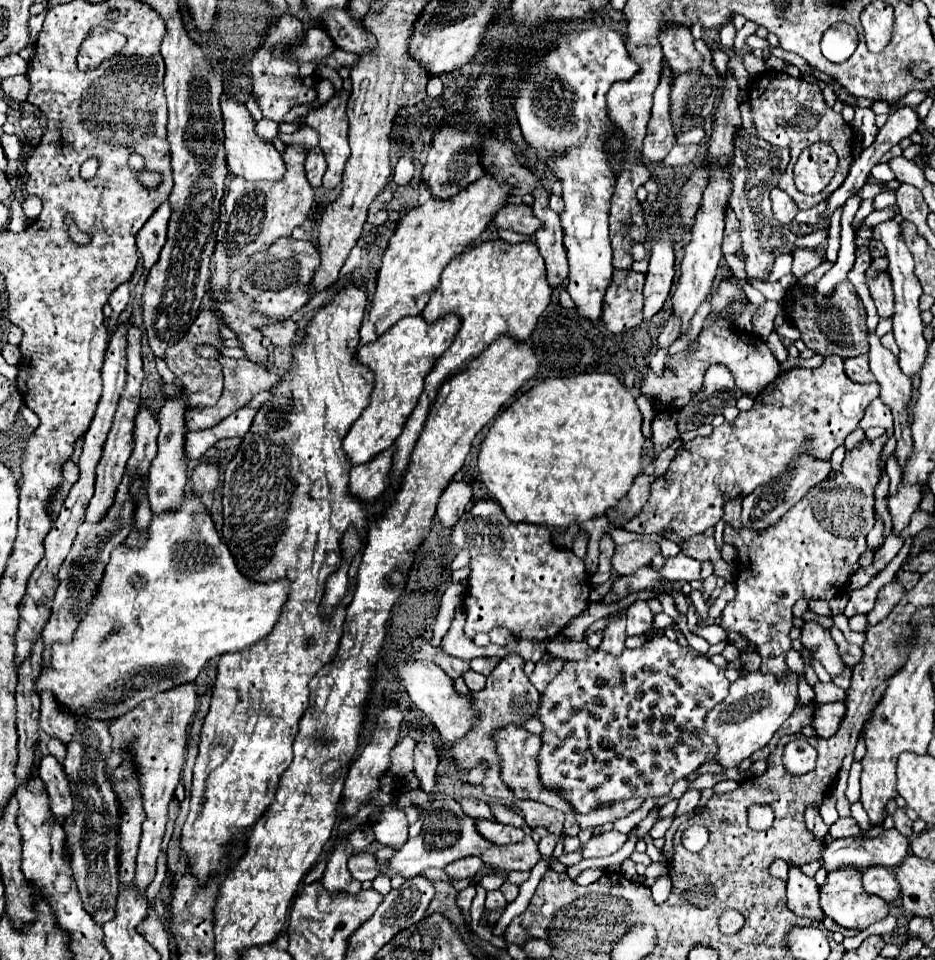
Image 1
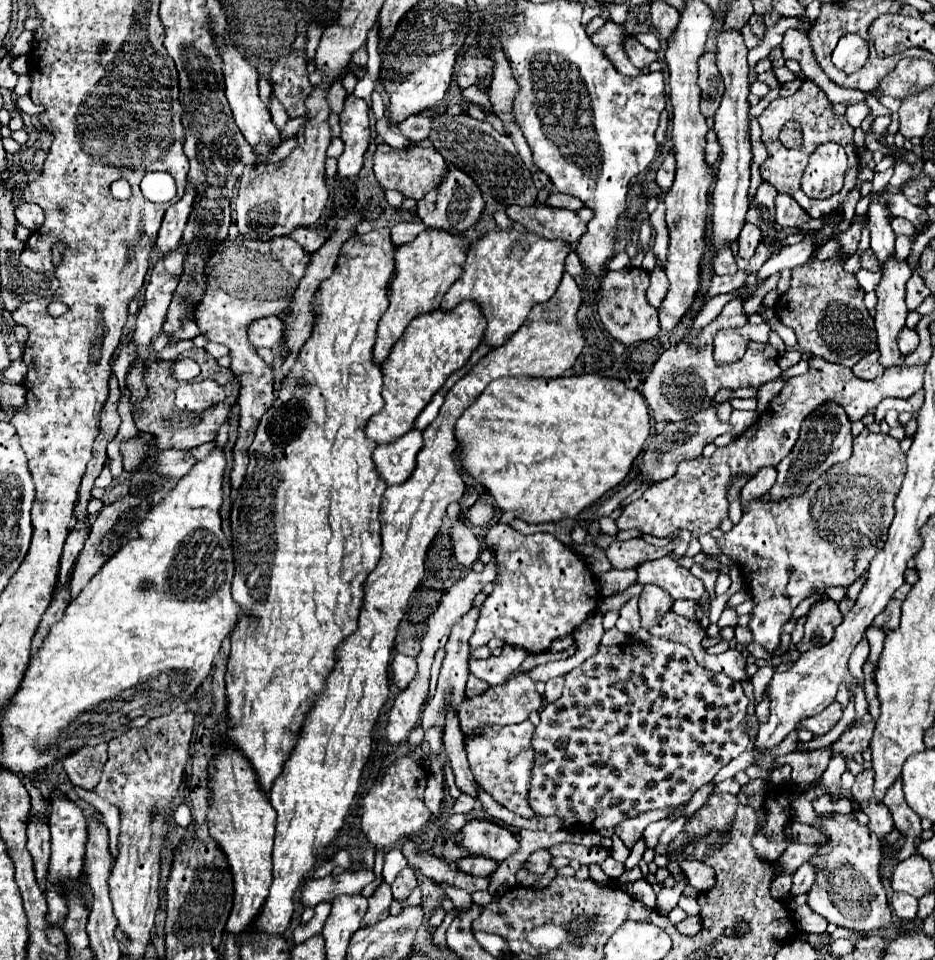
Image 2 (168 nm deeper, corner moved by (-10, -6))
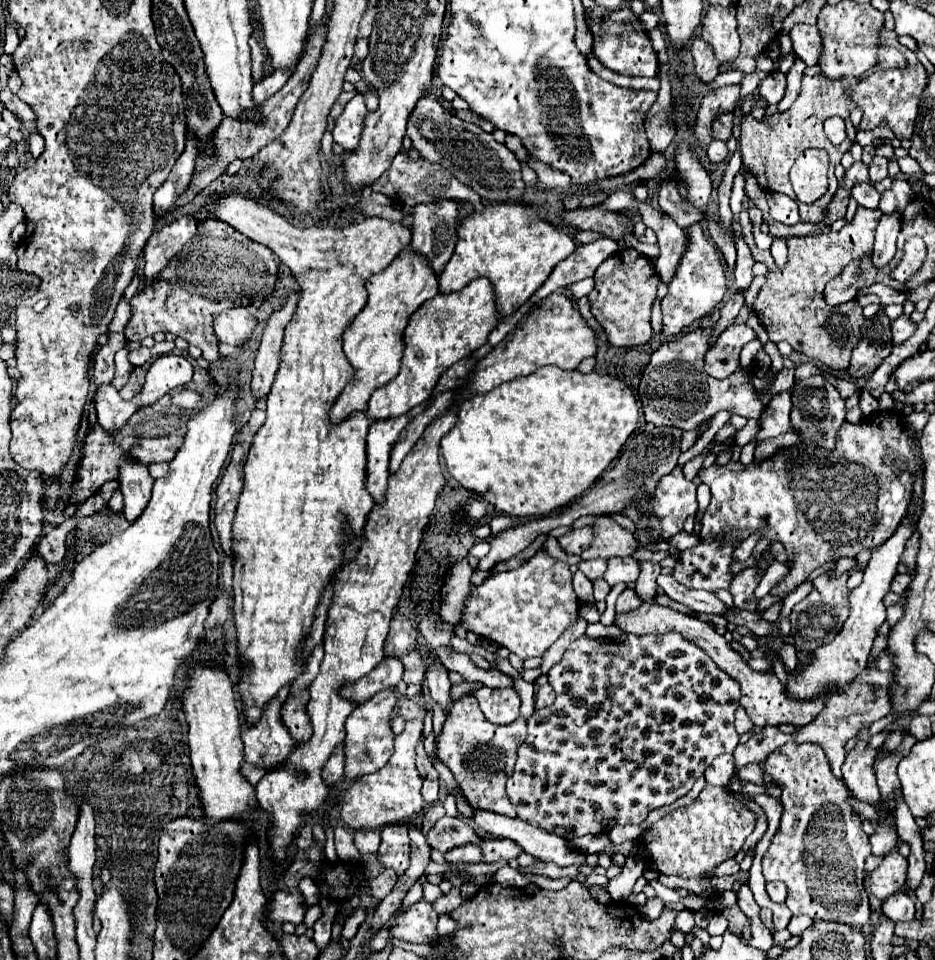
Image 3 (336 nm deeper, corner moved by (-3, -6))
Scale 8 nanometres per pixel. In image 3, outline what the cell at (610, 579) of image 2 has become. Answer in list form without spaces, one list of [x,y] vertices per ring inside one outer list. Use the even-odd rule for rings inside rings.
[[[603,559],[581,561],[581,563],[579,563],[579,569],[587,575],[587,579],[589,579],[589,581],[597,581],[597,579],[603,579],[603,577],[605,577],[607,561],[603,561]]]

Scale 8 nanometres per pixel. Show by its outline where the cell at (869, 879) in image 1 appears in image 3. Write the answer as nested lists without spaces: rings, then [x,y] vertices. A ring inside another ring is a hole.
[[[895,893],[895,897],[887,897],[887,901],[883,901],[881,913],[891,921],[911,921],[915,917],[915,903],[907,893]]]

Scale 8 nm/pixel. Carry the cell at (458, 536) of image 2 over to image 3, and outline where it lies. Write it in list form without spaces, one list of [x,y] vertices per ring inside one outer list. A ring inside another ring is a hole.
[[[467,559],[457,561],[455,565],[451,565],[449,575],[447,575],[447,593],[441,601],[441,609],[439,609],[439,617],[451,625],[453,629],[459,627],[461,619],[463,619],[463,609],[465,609],[465,601],[469,597],[469,579],[473,575],[471,565],[467,563]]]

